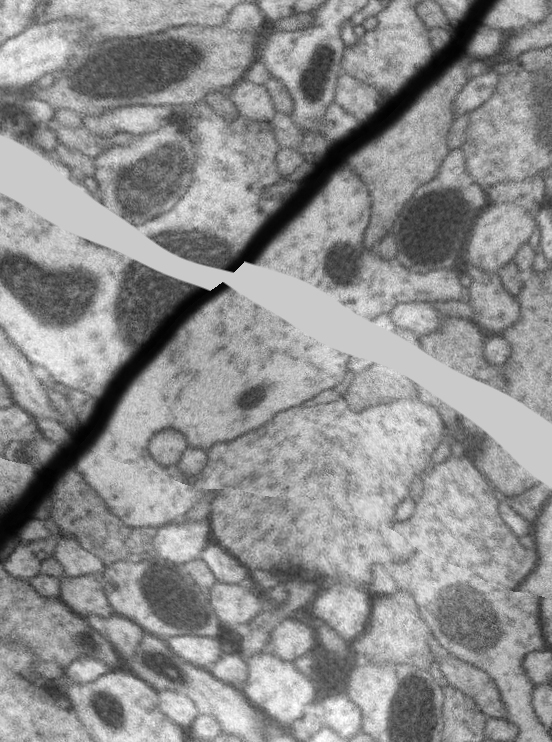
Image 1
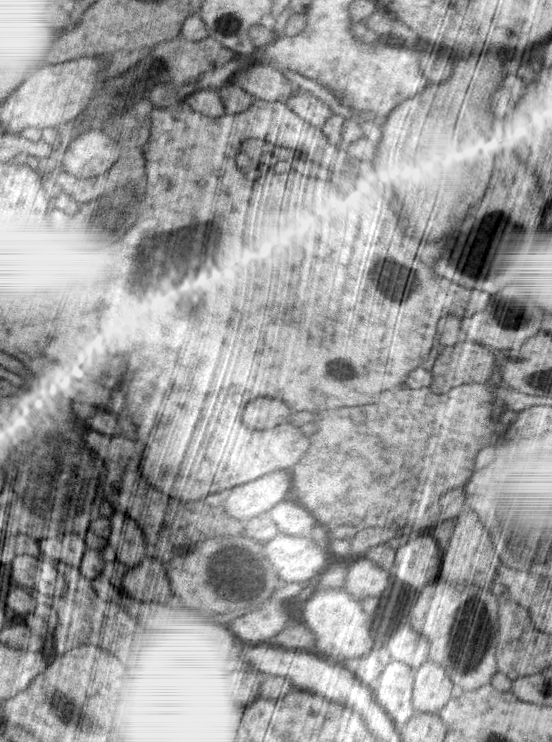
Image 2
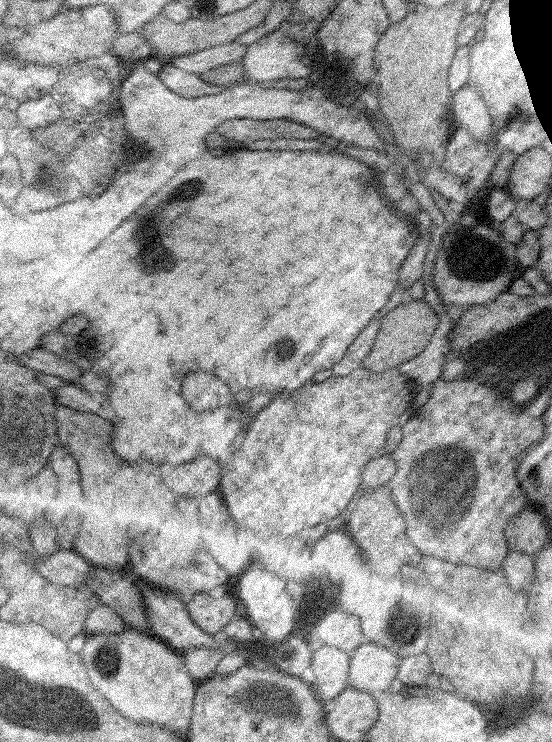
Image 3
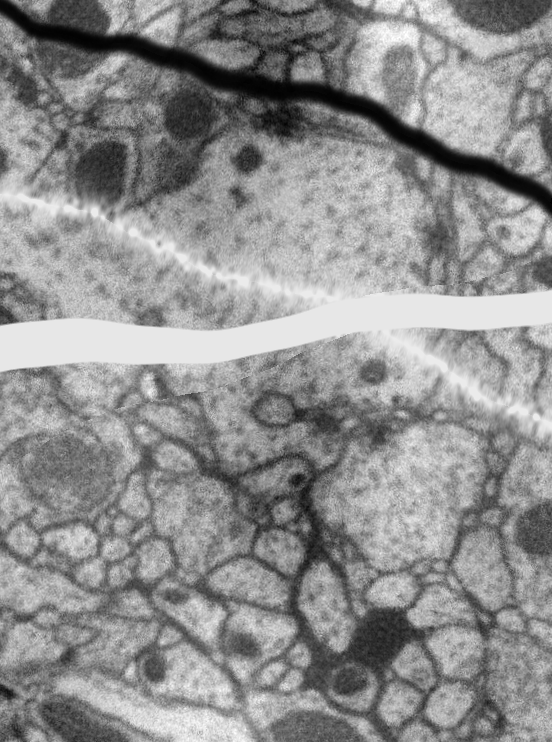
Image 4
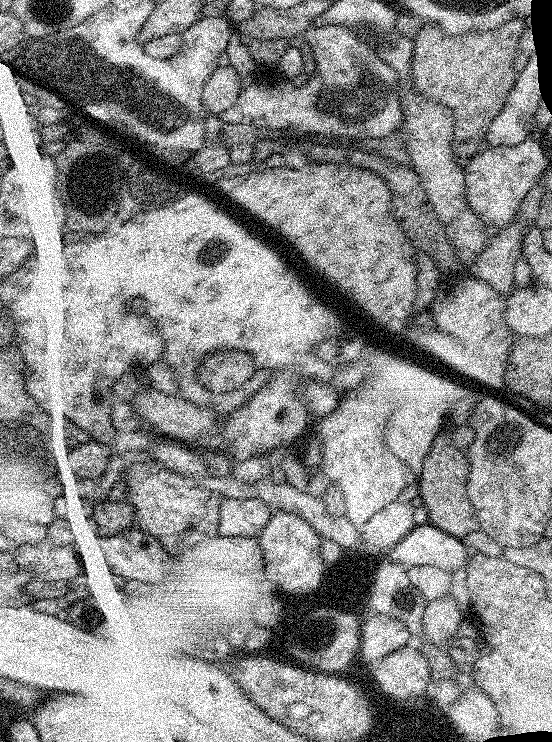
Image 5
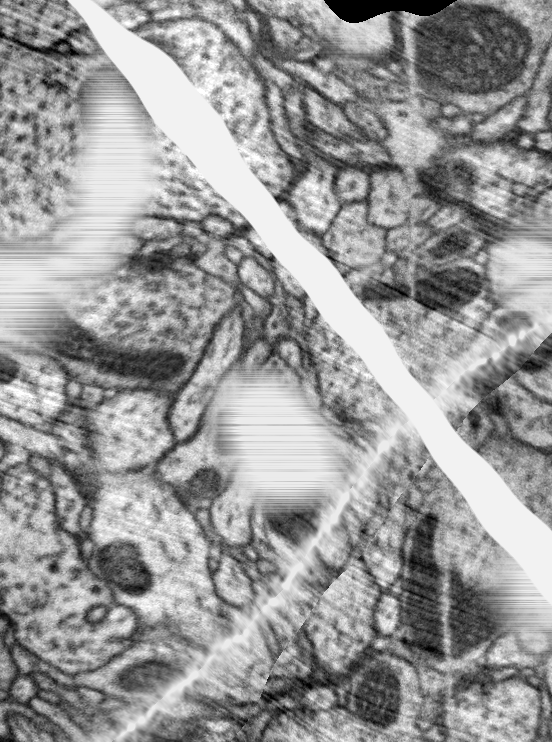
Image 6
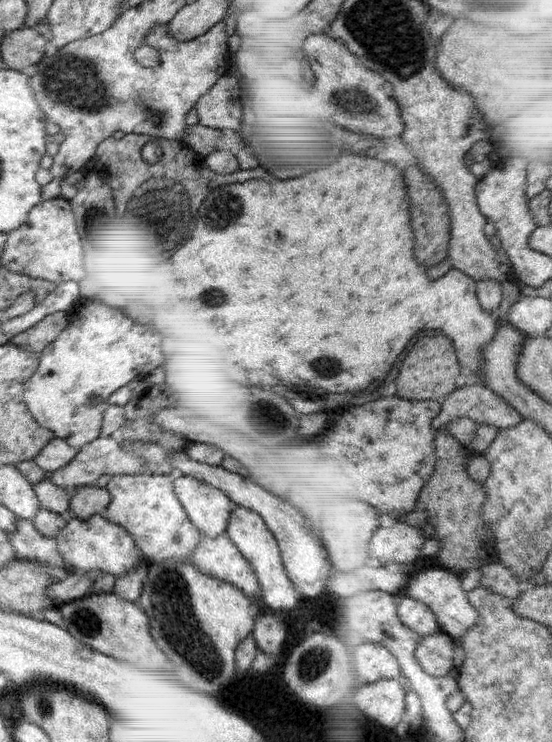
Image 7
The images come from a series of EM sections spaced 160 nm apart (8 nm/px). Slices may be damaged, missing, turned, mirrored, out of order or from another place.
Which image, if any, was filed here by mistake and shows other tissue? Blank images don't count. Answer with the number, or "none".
6

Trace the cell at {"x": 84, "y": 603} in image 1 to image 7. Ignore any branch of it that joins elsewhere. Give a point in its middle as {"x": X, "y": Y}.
{"x": 85, "y": 501}

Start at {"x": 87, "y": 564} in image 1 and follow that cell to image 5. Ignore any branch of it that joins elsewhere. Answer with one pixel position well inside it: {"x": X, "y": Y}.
{"x": 87, "y": 462}

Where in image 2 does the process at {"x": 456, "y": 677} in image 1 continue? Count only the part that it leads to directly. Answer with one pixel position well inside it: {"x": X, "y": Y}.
{"x": 551, "y": 615}

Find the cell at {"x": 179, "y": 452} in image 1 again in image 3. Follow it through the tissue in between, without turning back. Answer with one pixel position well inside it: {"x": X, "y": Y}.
{"x": 201, "y": 391}

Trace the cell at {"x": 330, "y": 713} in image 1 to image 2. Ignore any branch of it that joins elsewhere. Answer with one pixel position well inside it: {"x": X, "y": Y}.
{"x": 412, "y": 649}

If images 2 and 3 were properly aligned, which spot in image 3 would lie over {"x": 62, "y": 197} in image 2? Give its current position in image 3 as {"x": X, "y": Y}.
{"x": 18, "y": 150}

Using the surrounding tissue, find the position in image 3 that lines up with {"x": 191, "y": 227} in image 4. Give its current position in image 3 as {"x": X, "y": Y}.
{"x": 151, "y": 227}

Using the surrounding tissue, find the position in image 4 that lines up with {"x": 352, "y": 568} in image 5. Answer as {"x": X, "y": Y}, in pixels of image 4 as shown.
{"x": 380, "y": 616}

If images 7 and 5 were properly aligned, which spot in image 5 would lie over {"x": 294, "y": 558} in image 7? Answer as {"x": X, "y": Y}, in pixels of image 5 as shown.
{"x": 322, "y": 532}

